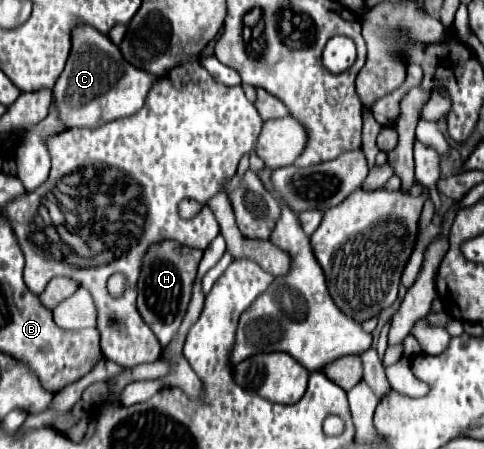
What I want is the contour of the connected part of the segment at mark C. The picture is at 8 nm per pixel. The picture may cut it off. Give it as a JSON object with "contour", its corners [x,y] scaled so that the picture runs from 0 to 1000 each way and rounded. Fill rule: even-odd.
{"contour":[[[169,51],[149,69],[145,127],[107,194],[107,229],[120,238],[120,265],[128,265],[136,283],[202,283],[277,256],[298,234],[318,176],[318,167],[260,140],[223,78]]]}

